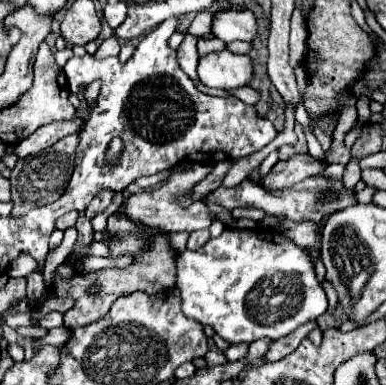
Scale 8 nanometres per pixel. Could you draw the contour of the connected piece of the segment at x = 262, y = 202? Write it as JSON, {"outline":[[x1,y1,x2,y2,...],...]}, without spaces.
{"outline":[[321,175,305,179,301,183,287,187,287,189,281,189,281,191,265,191,265,187,261,183,253,183,253,181,245,179,239,185,239,199,235,197,235,193,237,193,237,189,219,187,217,189,217,203,221,207,225,207,227,211,233,211,235,207,257,207,257,209,263,209,267,215,277,215,277,217,283,217,283,219,289,219,289,221,297,221,297,223,313,221,313,223,317,223,319,229,323,227,321,221,323,221,325,215,333,215,339,209,357,205,355,189,345,189,343,181,327,179,327,177,321,177]]}

